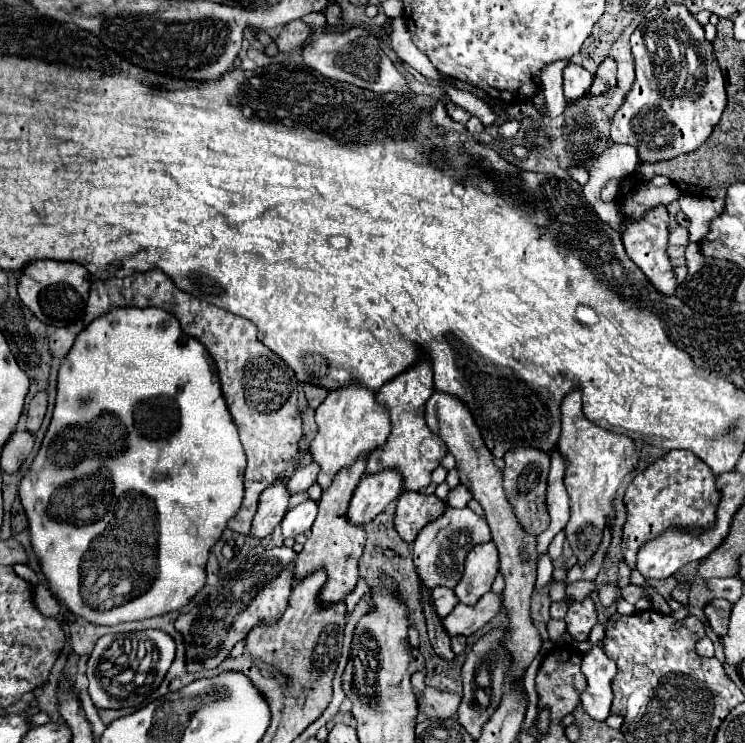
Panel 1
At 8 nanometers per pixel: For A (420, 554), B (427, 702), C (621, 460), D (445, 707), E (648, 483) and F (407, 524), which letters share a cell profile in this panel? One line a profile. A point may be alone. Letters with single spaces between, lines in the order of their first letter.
A
B D
C
E
F

